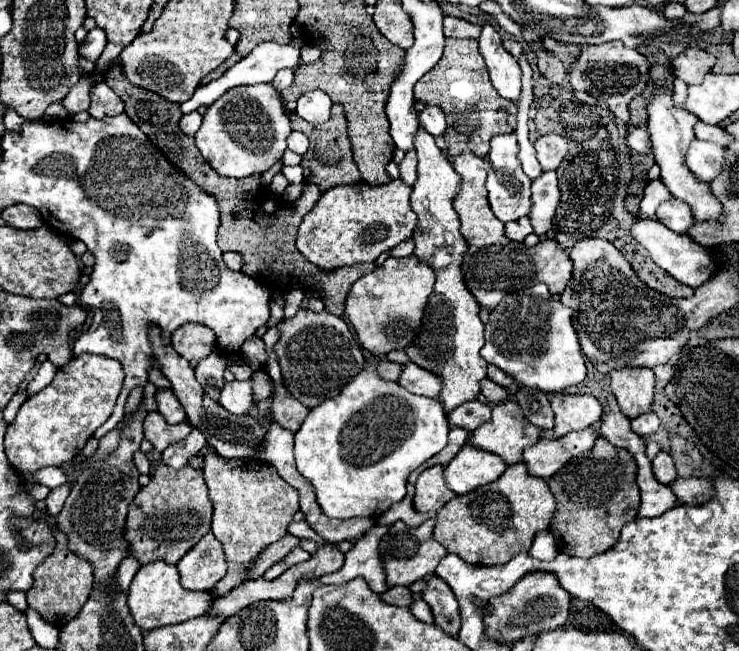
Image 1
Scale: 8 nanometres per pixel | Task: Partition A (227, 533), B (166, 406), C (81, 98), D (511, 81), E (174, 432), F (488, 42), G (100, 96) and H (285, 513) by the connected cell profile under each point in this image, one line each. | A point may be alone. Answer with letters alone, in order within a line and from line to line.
A H
B
C
D F
E
G

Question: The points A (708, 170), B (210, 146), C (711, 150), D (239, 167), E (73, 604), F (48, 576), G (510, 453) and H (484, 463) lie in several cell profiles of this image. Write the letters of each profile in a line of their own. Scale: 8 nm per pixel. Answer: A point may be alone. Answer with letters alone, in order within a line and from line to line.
A C
B D
E F
G
H

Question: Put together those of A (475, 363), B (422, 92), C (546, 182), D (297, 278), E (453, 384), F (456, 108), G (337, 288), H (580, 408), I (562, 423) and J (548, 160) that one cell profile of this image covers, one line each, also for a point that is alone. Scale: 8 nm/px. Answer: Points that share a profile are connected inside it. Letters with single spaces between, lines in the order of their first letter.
A E
B F
C
D G
H I
J

